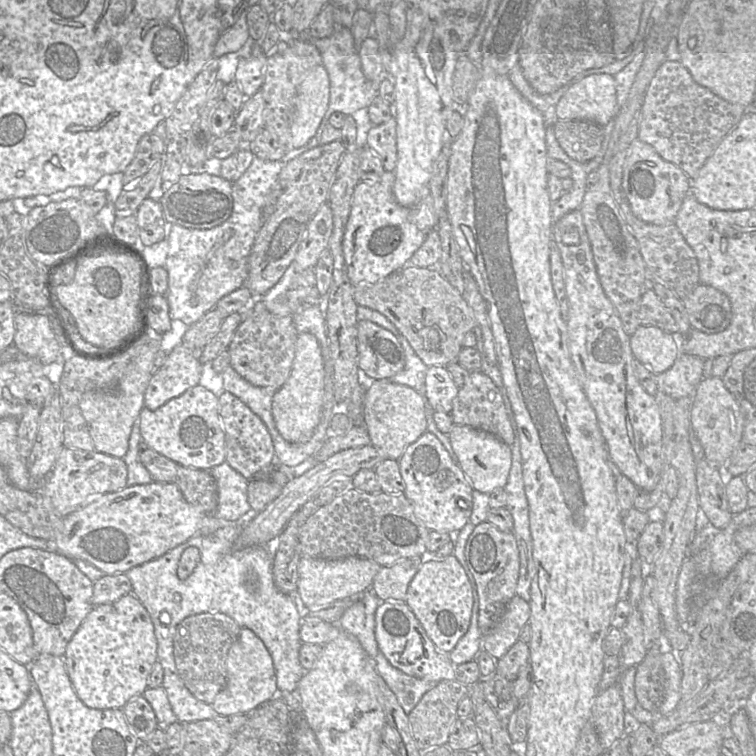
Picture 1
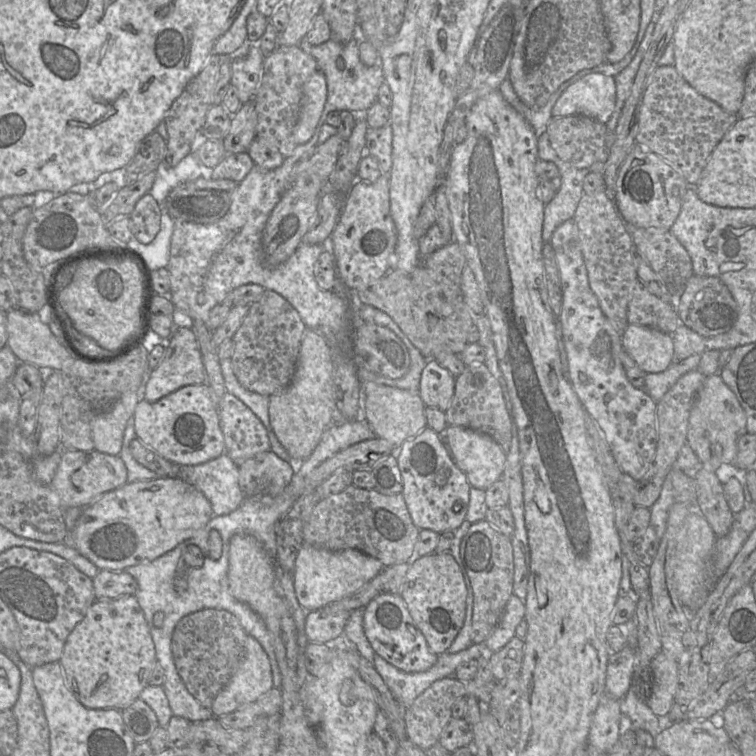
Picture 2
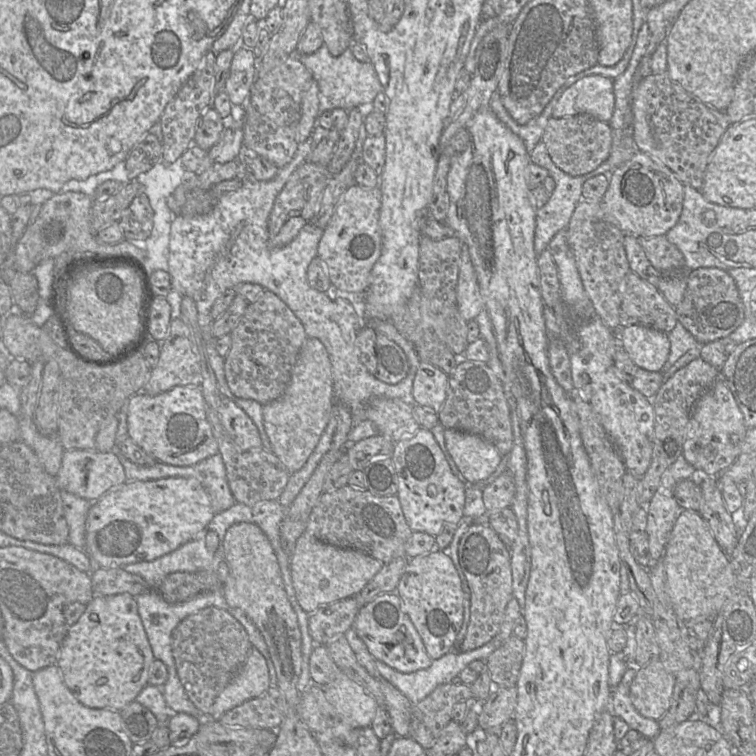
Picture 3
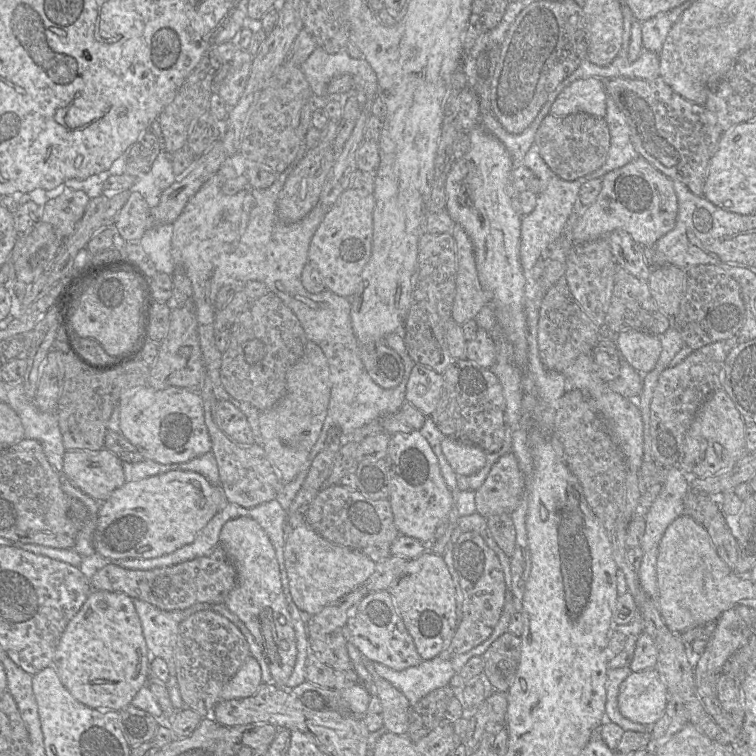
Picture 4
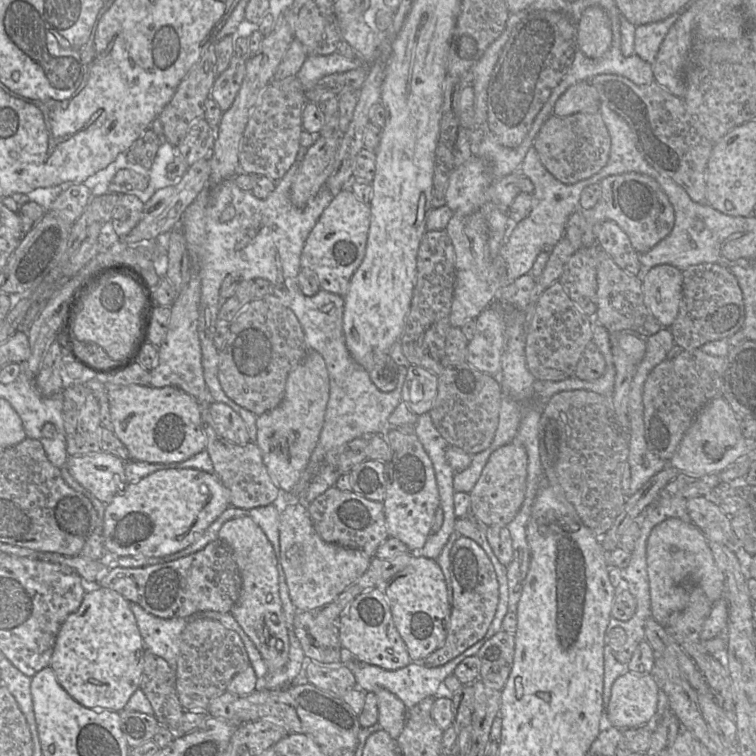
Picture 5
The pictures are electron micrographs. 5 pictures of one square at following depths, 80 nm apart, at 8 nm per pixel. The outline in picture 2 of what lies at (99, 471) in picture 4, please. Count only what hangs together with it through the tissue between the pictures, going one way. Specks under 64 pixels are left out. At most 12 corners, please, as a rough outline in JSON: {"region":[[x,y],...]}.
{"region":[[62,450],[49,484],[84,508],[127,482],[119,455]]}

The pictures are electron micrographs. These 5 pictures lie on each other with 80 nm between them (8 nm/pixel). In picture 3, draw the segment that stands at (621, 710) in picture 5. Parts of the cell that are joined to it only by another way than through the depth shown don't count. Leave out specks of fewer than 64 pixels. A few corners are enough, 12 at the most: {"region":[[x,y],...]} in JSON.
{"region":[[660,660],[639,669],[629,695],[644,717],[669,710],[676,679]]}

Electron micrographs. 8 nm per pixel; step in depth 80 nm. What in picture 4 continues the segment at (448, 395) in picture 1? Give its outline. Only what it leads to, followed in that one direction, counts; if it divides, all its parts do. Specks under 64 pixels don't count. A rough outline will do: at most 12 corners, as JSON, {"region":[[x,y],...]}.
{"region":[[415,364],[405,400],[431,416],[440,399],[442,375]]}

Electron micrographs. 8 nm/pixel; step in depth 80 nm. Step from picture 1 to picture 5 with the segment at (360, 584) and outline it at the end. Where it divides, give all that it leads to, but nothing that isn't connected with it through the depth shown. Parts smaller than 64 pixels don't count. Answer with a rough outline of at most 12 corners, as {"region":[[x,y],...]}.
{"region":[[304,502],[280,511],[280,558],[297,611],[316,612],[369,568],[325,542]]}

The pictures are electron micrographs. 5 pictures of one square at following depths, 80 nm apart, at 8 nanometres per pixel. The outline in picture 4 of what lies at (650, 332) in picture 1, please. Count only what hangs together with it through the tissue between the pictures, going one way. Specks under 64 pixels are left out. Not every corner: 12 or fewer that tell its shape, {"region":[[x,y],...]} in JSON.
{"region":[[630,329],[614,335],[621,356],[640,373],[661,354],[656,335]]}

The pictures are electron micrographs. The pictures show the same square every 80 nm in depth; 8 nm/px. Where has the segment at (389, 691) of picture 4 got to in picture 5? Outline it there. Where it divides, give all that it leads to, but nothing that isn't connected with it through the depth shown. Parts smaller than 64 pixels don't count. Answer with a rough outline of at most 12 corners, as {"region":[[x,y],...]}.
{"region":[[386,689],[377,696],[378,723],[396,739],[406,726],[407,708]]}

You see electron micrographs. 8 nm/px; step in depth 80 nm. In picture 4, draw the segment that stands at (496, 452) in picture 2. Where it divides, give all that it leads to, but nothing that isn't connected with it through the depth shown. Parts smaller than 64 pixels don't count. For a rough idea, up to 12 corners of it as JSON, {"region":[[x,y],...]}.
{"region":[[444,436],[442,452],[457,475],[486,464],[479,446]]}

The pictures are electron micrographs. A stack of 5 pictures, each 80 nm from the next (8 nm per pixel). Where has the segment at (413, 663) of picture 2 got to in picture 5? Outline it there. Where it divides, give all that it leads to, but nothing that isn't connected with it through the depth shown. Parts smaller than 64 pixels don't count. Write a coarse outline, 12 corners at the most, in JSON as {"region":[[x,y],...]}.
{"region":[[382,586],[337,625],[341,647],[385,670],[412,662]]}

